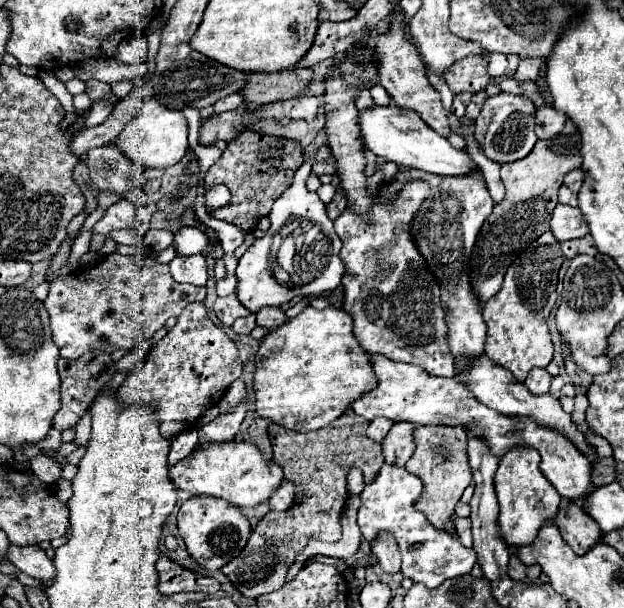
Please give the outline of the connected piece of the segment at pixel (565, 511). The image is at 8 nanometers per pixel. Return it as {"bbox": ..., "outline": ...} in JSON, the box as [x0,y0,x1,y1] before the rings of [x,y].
{"bbox":[554,502,602,556],"outline":[[[562,502],[554,522],[562,538],[578,556],[586,554],[590,546],[596,546],[602,538],[600,526],[588,514],[584,514],[584,510],[574,502]]]}

